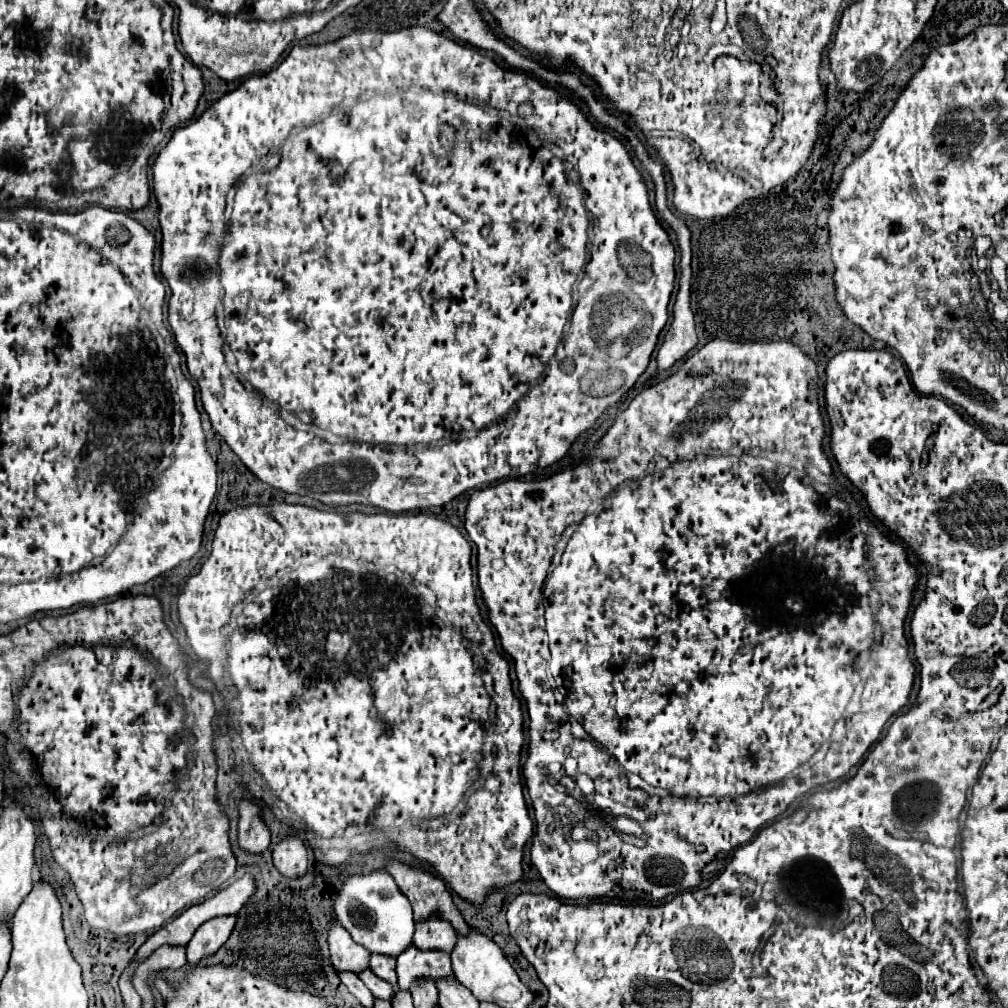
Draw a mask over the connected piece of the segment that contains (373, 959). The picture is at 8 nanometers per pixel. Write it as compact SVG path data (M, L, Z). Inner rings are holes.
M370 955L370 969L374 971L374 975L378 975L380 979L396 985L396 957L390 955Z

